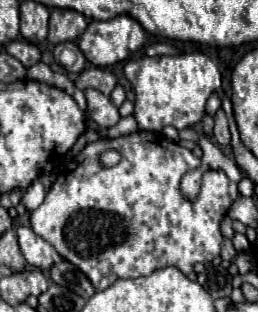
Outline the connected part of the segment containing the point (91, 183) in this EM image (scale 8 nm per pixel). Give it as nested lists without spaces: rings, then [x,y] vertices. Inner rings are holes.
[[[136,131],[116,139],[98,139],[88,143],[82,153],[78,153],[66,169],[52,183],[44,203],[30,213],[30,223],[36,235],[52,243],[54,249],[72,265],[76,265],[94,285],[96,291],[110,287],[116,279],[150,275],[160,267],[178,267],[184,275],[194,271],[196,263],[208,263],[220,255],[222,233],[220,221],[228,213],[234,199],[240,195],[236,183],[228,183],[222,169],[210,169],[202,175],[202,191],[192,203],[180,195],[180,179],[186,171],[200,167],[200,157],[190,149],[168,141],[162,133]],[[114,147],[120,151],[122,161],[116,167],[102,167],[98,161],[100,151]]]

